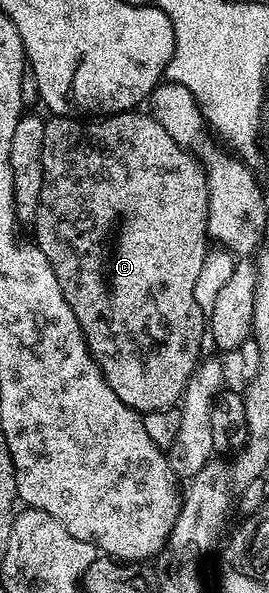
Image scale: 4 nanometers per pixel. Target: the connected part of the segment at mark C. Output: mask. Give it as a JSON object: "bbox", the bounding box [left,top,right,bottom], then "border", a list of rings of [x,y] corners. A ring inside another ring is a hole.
{"bbox":[32,111,208,413],"border":[[[127,111],[99,116],[97,119],[79,119],[77,117],[51,116],[44,125],[43,139],[43,186],[40,192],[39,206],[32,224],[33,240],[44,251],[48,263],[52,263],[52,271],[56,271],[56,279],[60,282],[60,291],[64,299],[68,299],[68,307],[72,307],[72,315],[76,315],[76,323],[80,323],[80,331],[86,340],[86,346],[94,362],[100,367],[108,387],[116,391],[116,395],[128,407],[137,413],[151,413],[175,408],[182,400],[182,392],[186,384],[194,376],[194,368],[198,366],[202,349],[202,340],[208,329],[160,329],[158,323],[162,313],[158,311],[202,311],[196,303],[196,279],[200,276],[200,267],[204,267],[204,259],[208,252],[208,183],[206,172],[194,154],[182,149],[176,139],[164,131],[157,116],[150,117],[143,111]]]}

